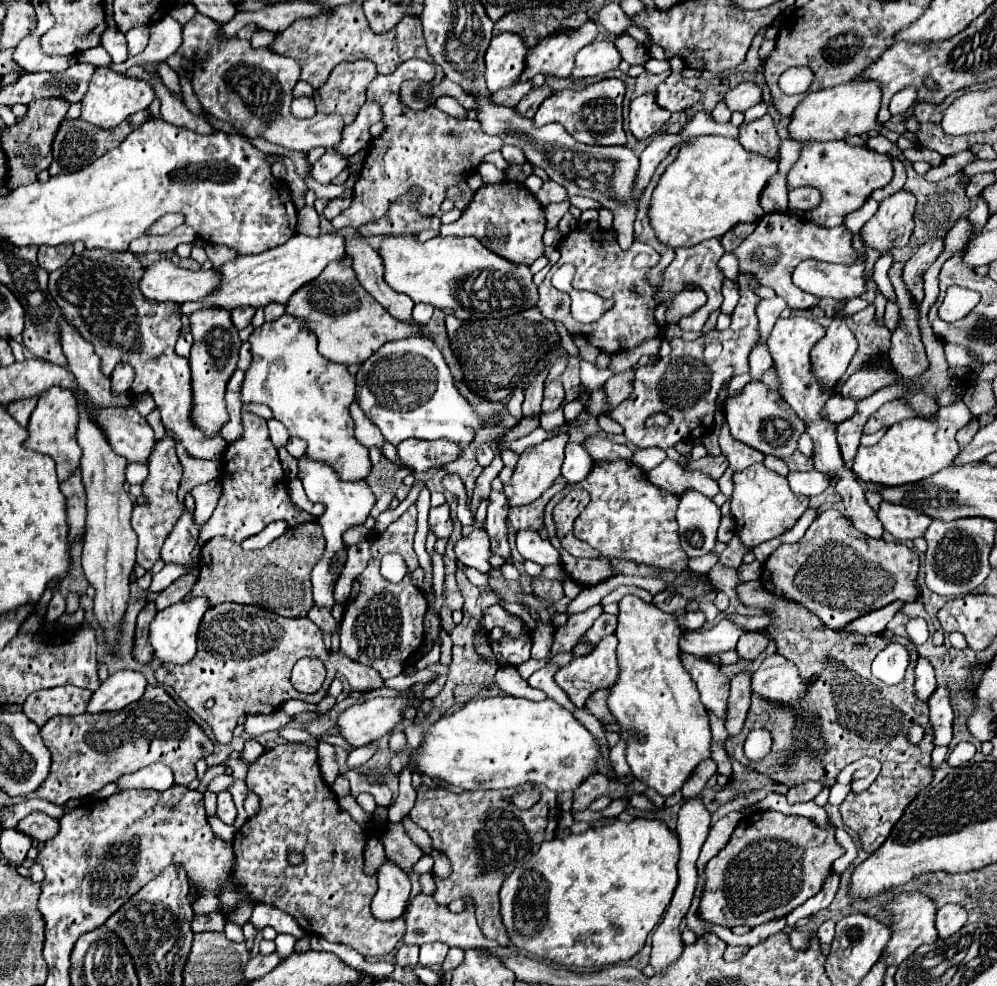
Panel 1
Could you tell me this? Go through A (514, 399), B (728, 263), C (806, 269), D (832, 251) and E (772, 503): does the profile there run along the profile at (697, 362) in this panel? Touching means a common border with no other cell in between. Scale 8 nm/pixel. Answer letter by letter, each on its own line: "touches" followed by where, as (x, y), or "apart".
A: apart
B: touches (738, 281)
C: apart
D: touches (750, 275)
E: apart

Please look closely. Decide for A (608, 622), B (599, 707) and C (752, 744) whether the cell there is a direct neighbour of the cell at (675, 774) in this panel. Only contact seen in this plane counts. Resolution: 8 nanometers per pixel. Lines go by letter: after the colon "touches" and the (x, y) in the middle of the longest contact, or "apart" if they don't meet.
A: touches (616, 625)
B: touches (608, 708)
C: apart

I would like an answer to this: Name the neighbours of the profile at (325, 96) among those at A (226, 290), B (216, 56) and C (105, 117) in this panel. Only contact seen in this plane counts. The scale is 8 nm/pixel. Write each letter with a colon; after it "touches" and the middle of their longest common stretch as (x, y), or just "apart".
A: apart
B: touches (335, 113)
C: apart

